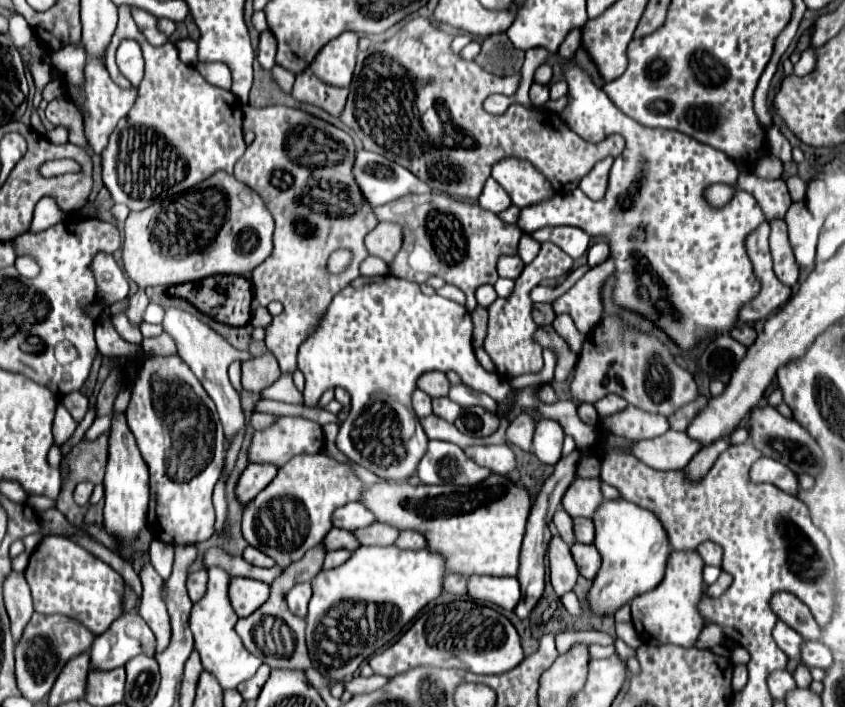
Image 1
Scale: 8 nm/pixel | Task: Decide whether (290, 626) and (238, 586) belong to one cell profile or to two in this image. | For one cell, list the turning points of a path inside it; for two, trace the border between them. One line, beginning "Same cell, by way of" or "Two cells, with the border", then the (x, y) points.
Two cells, with the border (240, 618), (249, 617), (251, 613), (254, 613), (267, 601), (270, 593), (270, 584)

